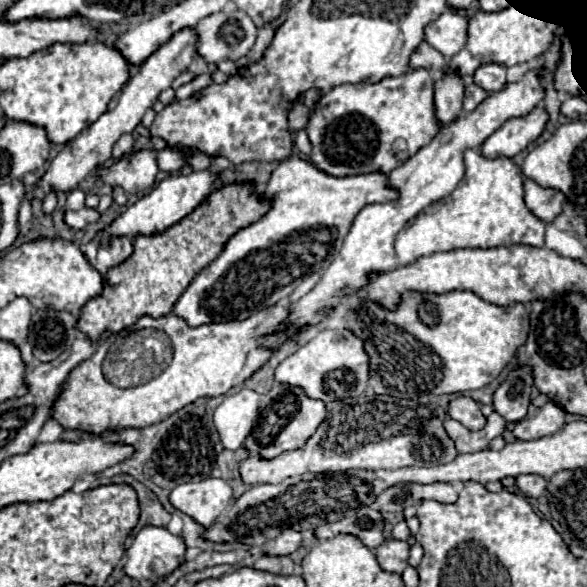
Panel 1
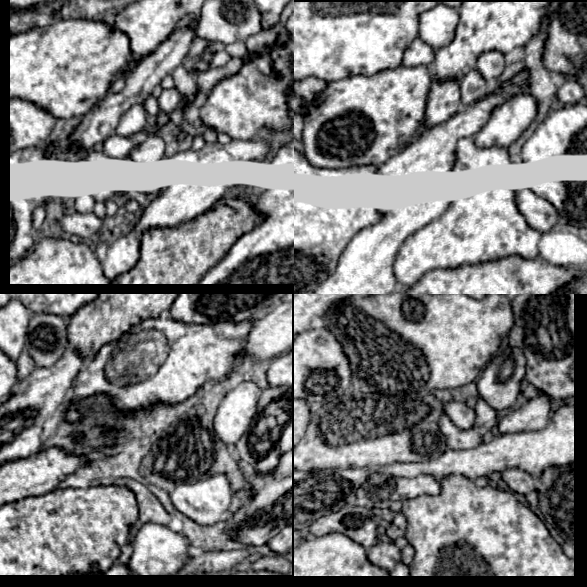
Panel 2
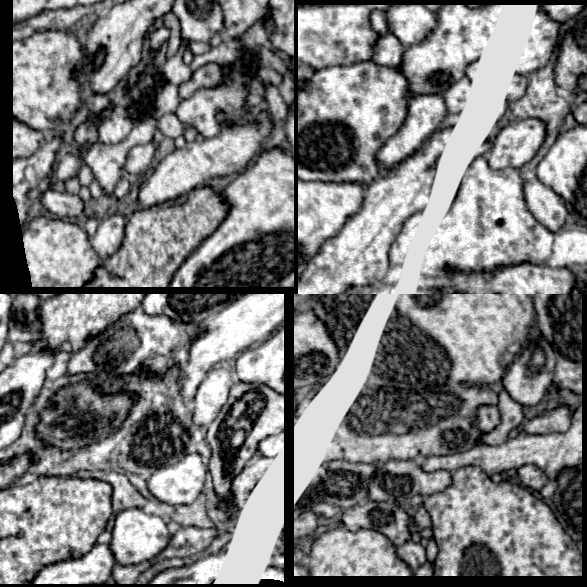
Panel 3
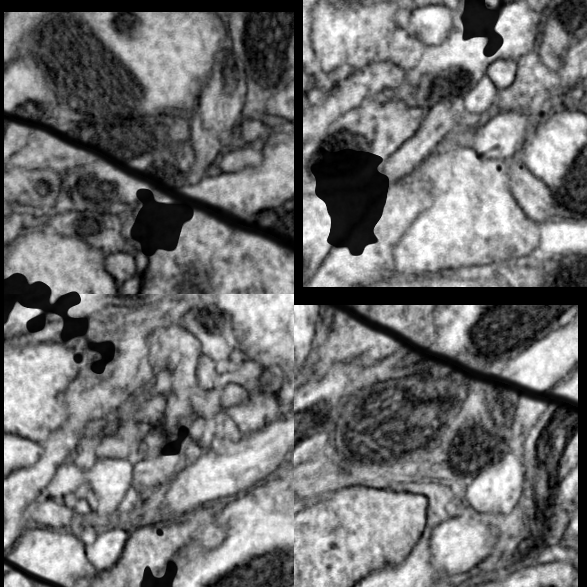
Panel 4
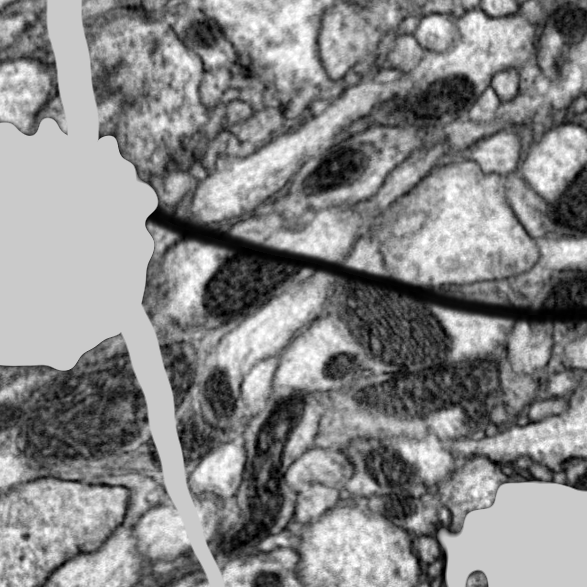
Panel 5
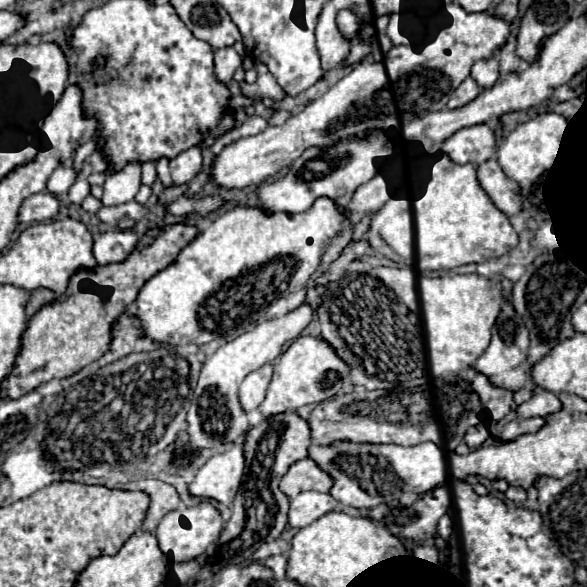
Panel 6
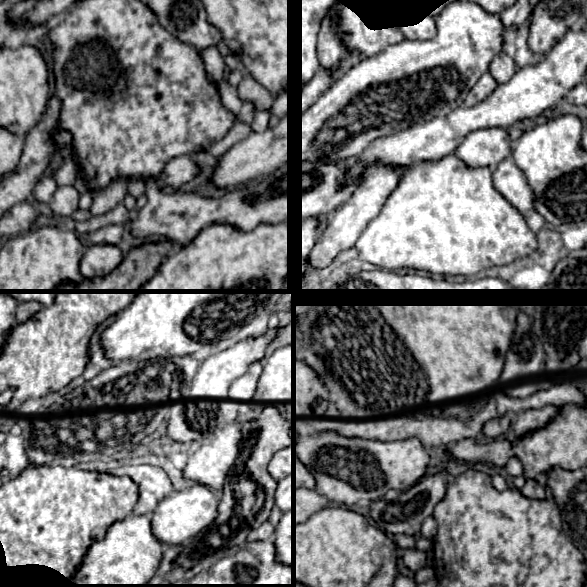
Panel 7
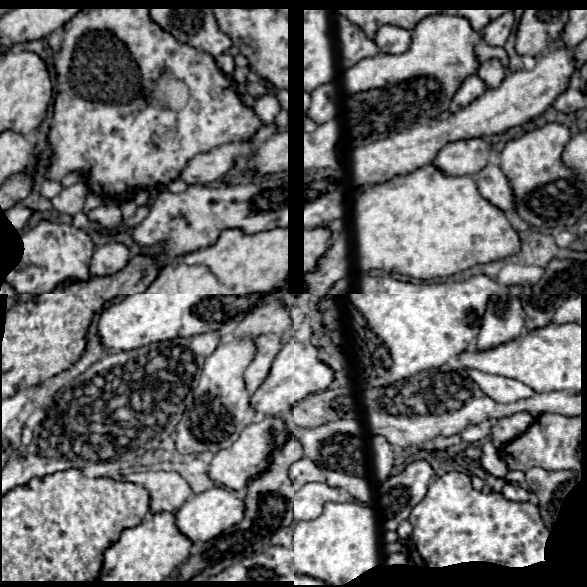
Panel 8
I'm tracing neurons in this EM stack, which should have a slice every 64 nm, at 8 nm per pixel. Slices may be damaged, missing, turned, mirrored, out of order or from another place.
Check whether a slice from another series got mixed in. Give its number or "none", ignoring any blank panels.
none

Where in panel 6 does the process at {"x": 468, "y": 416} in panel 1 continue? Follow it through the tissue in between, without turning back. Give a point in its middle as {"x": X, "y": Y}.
{"x": 477, "y": 436}

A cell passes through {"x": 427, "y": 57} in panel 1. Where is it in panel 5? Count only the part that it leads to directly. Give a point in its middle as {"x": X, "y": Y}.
{"x": 407, "y": 54}

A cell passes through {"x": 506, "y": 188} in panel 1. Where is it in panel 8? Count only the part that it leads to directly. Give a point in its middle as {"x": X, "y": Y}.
{"x": 432, "y": 226}

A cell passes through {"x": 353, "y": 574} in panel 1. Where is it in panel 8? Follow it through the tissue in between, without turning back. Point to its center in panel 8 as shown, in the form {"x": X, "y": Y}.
{"x": 350, "y": 547}

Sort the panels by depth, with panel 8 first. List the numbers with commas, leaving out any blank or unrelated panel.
8, 7, 6, 5, 4, 3, 2, 1

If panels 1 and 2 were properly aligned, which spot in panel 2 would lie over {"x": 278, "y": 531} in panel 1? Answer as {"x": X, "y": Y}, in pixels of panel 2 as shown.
{"x": 277, "y": 535}

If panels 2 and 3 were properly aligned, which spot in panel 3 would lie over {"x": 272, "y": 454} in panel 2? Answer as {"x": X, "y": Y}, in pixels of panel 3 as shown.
{"x": 244, "y": 441}

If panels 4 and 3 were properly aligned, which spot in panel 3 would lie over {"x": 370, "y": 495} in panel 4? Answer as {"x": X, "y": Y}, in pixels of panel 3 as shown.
{"x": 58, "y": 483}

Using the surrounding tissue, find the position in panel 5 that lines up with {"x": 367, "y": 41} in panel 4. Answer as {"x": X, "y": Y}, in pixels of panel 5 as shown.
{"x": 377, "y": 48}

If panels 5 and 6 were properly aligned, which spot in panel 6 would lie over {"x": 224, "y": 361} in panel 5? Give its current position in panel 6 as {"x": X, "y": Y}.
{"x": 221, "y": 372}

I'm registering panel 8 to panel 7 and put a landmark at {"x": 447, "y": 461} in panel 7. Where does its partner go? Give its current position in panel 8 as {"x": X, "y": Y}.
{"x": 420, "y": 465}

